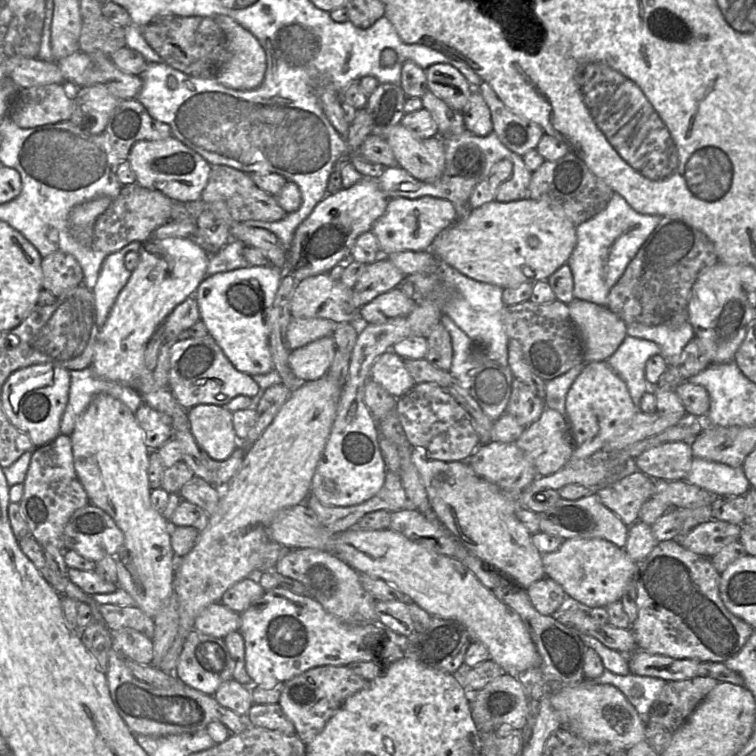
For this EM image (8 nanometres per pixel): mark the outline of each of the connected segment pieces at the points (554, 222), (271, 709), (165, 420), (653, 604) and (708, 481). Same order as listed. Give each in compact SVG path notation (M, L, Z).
M529 197L510 201L510 202L498 202L493 200L485 203L482 206L475 209L468 209L463 217L458 219L450 227L439 233L432 242L429 252L431 252L439 261L443 261L452 266L465 276L474 279L478 282L497 285L503 289L518 286L522 283L535 283L537 281L547 281L547 279L562 265L566 264L571 253L573 252L577 243L576 226L558 209L552 205L531 199Z
M253 704L246 715L249 725L280 731L286 735L295 734L293 723L276 704Z
M142 403L137 409L135 418L143 431L144 443L150 450L157 450L173 438L172 419L147 403Z
M675 540L659 542L647 558L639 564L636 576L638 616L629 627L637 648L650 654L661 654L675 659L696 659L700 662L721 662L735 656L747 642L754 628L732 614L719 593L720 573L710 558L698 555Z
M693 458L685 481L718 496L745 495L751 487L742 467L700 458Z

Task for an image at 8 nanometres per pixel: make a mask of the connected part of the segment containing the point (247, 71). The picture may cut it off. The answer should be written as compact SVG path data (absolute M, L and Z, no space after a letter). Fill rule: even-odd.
M217 15L214 20L223 30L227 43L227 60L215 80L236 90L257 88L266 71L266 55L259 41L229 16Z

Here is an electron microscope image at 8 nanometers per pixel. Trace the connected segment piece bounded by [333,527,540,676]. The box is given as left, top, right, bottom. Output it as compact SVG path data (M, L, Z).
M357 527L335 535L333 554L359 574L382 579L394 586L405 599L418 605L431 617L454 620L462 624L473 641L481 642L487 647L490 659L505 673L518 676L525 670L539 666L540 656L520 616L498 600L461 561L428 550L391 529L362 530Z

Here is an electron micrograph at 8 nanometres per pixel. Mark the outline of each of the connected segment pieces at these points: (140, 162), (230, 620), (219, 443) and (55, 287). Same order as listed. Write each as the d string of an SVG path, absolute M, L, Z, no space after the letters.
M173 136L160 141L137 141L131 148L128 162L137 184L159 191L180 203L191 203L200 199L211 171L211 165L203 157Z
M220 602L204 608L194 622L194 630L222 639L231 632L239 631L239 627L240 614Z
M200 404L187 410L190 431L202 451L223 461L239 445L232 424L232 413L225 407Z
M56 251L43 257L43 288L56 297L83 284L84 273L78 260L71 254Z

